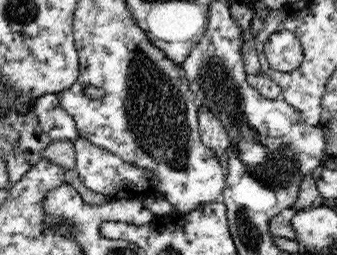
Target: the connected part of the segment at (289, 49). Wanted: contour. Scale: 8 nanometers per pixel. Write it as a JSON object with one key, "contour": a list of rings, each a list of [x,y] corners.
{"contour":[[[280,30],[273,33],[265,43],[264,53],[273,70],[291,72],[301,67],[304,48],[294,32]]]}

